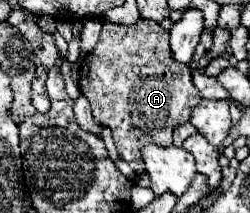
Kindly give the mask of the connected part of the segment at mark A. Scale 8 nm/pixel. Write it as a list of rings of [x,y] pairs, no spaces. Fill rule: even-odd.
[[[139,18],[137,24],[133,26],[111,24],[111,22],[103,26],[97,46],[85,56],[85,62],[81,64],[79,88],[83,96],[91,102],[93,120],[99,126],[107,126],[111,130],[119,156],[125,162],[129,162],[135,174],[141,174],[145,170],[143,158],[139,156],[139,148],[143,148],[143,144],[171,146],[171,132],[183,120],[189,120],[191,110],[201,102],[201,96],[191,82],[191,68],[187,64],[179,64],[177,60],[171,60],[169,32],[163,30],[157,22],[143,20],[143,18]]]

